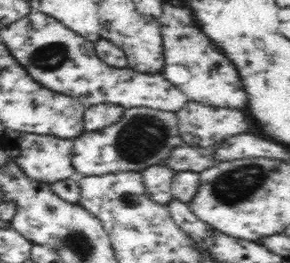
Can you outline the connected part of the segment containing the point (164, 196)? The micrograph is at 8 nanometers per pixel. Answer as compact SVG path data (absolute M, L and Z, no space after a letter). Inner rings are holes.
M162 164L148 166L141 171L146 187L146 194L150 199L167 205L173 198L171 191L175 171Z

